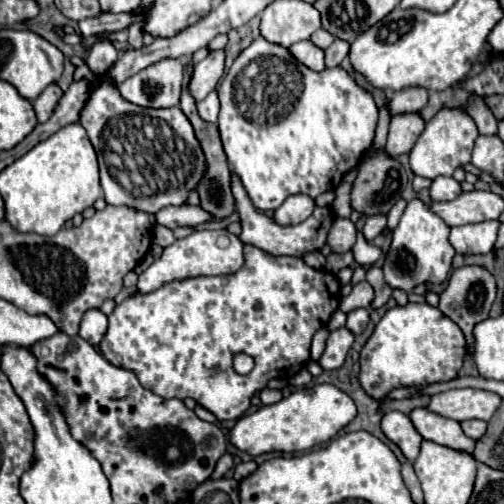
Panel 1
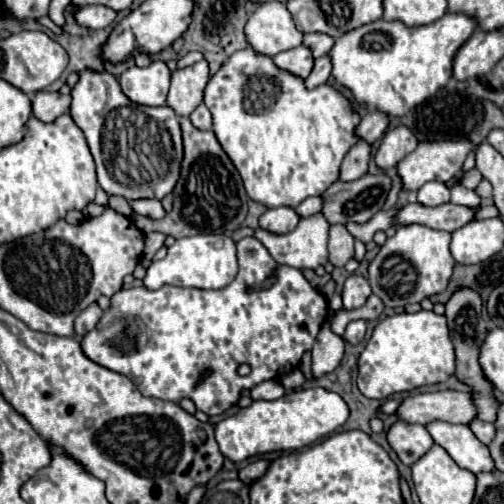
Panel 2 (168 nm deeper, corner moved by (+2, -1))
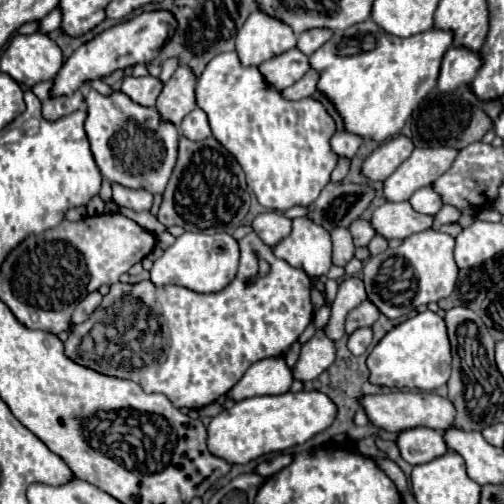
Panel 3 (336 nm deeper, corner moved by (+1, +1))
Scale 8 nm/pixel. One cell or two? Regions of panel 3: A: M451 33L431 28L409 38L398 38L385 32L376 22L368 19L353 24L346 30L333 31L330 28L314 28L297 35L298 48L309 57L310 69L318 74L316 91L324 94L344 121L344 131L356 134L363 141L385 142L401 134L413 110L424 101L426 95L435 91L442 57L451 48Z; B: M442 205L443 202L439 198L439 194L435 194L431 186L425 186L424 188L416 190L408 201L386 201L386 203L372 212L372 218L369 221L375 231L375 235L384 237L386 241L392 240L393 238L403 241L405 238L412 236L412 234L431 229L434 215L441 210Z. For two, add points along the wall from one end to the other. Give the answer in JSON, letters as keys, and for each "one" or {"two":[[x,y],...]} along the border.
{"A":{"two":[[333,31],[331,36],[308,56]]},"B":{"two":[[409,201],[409,205],[415,211],[426,213],[433,217]]}}

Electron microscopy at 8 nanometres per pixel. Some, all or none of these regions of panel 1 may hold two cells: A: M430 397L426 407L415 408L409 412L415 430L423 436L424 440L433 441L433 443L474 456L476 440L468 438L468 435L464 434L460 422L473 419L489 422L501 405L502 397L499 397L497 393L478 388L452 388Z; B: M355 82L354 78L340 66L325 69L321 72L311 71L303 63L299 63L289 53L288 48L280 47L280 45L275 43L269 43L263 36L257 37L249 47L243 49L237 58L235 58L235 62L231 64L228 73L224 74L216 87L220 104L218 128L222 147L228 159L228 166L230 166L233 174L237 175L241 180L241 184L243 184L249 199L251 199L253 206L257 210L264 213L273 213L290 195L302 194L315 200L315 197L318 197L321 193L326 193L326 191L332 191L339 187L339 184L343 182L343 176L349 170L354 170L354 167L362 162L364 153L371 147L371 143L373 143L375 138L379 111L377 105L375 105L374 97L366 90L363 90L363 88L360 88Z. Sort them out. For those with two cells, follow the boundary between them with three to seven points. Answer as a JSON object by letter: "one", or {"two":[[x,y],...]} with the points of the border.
{"A":{"two":[[425,408],[443,416],[460,421]]},"B":"one"}

